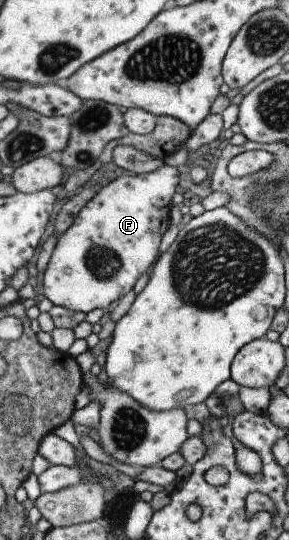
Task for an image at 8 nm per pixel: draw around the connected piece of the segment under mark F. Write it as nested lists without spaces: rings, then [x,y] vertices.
[[[160,164],[156,170],[152,170],[152,172],[140,173],[140,174],[124,174],[118,176],[111,182],[107,183],[106,186],[100,187],[98,192],[88,200],[88,202],[78,211],[76,218],[72,221],[72,224],[66,228],[66,230],[57,238],[55,242],[54,248],[52,249],[50,258],[46,264],[46,268],[43,270],[43,278],[42,278],[42,294],[44,298],[47,298],[53,305],[62,306],[62,308],[67,308],[68,310],[74,312],[90,312],[90,310],[94,310],[94,308],[102,308],[106,309],[106,306],[110,304],[110,302],[114,302],[114,300],[118,300],[124,296],[127,292],[132,290],[132,286],[134,286],[134,282],[138,280],[138,276],[140,274],[144,274],[154,262],[156,262],[156,258],[158,258],[158,244],[160,244],[160,238],[164,232],[166,232],[166,228],[168,228],[168,224],[170,220],[168,219],[168,213],[171,209],[171,201],[172,194],[174,194],[174,190],[176,190],[176,185],[178,184],[178,170],[176,167],[168,166],[168,164]]]

